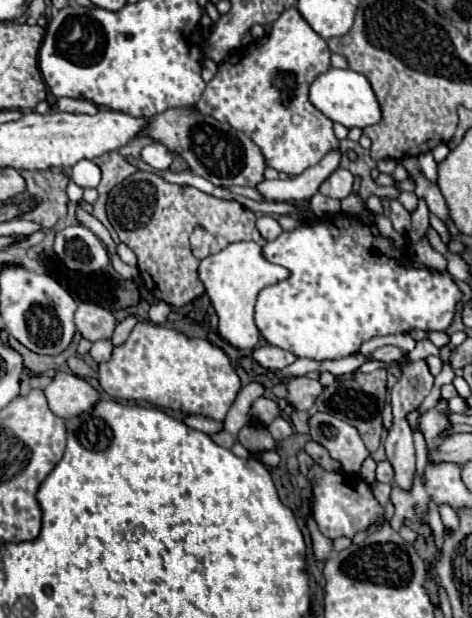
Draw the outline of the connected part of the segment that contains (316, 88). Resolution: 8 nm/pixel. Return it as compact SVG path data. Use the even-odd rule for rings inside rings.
M327 69L325 73L317 75L315 81L309 87L309 101L313 107L317 107L325 117L331 121L337 121L345 127L369 127L381 121L381 109L375 99L375 93L367 81L365 75L353 71L353 69Z

